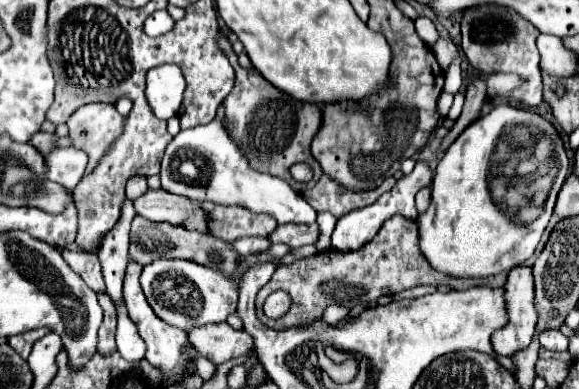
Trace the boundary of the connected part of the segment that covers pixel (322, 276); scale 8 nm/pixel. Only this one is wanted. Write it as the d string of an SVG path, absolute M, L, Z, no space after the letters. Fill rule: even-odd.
M395 215L379 229L375 239L359 251L323 251L285 265L285 291L291 295L293 305L285 319L269 319L269 327L275 331L299 327L305 323L305 315L321 315L327 305L343 305L351 309L357 303L365 307L375 307L381 295L393 295L415 285L449 285L451 289L469 289L475 285L501 287L505 279L507 273L499 273L487 279L457 279L435 271L419 249L417 221Z

